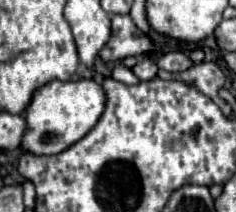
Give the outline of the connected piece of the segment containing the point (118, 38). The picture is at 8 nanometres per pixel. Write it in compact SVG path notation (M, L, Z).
M113 16L111 20L111 40L103 46L101 58L105 62L117 62L127 56L139 56L157 52L159 46L145 32L141 32L131 16Z

